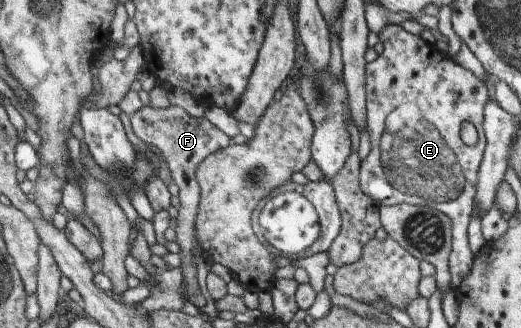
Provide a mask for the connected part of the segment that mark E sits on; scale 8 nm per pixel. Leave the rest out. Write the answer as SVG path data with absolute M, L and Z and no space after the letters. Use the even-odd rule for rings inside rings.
M386 25L382 31L379 33L379 41L383 44L383 51L378 54L378 58L374 61L367 63L366 73L364 73L365 79L365 107L366 107L366 128L370 136L370 153L366 157L366 161L360 162L360 175L359 182L362 191L375 200L379 205L384 204L387 206L395 206L402 204L412 203L414 206L430 206L435 207L440 212L444 213L450 217L452 221L452 249L449 255L449 272L450 272L450 285L451 289L455 290L460 287L460 283L468 277L470 270L472 269L472 264L475 258L474 253L472 253L470 246L468 245L468 238L466 235L466 230L468 229L468 223L470 223L470 215L472 215L473 205L474 205L474 195L476 195L476 183L478 183L478 169L480 169L480 163L482 163L482 158L484 155L484 150L486 149L486 136L483 128L483 113L486 103L488 103L488 89L485 83L478 79L472 71L465 69L461 65L453 62L452 59L446 57L435 44L430 44L419 35L414 35L403 29L401 25ZM464 121L470 121L474 127L476 127L478 132L478 142L475 145L466 145L462 142L460 138L461 124Z

